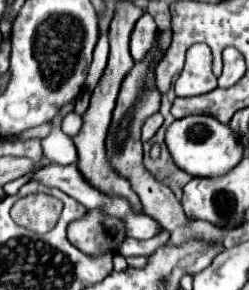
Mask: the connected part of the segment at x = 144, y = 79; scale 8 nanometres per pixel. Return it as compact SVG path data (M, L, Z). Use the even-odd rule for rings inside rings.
M153 46L153 50L147 54L147 58L143 62L137 62L131 68L131 72L127 74L127 80L123 80L123 88L117 96L117 106L113 110L113 120L111 120L111 126L109 126L109 132L107 132L107 140L105 140L107 162L119 176L123 176L131 182L133 190L141 198L143 210L151 218L155 218L161 224L161 228L171 232L171 242L173 244L183 244L183 240L189 240L193 236L203 238L207 242L221 242L223 234L225 234L221 228L213 228L211 222L205 222L205 220L189 222L183 208L179 208L179 202L173 196L173 192L169 188L165 188L163 184L159 184L143 166L141 124L145 122L145 118L149 118L151 114L155 114L159 110L159 102L161 102L161 94L155 88L155 76L153 76L153 68L151 68L153 62L157 62L157 58L159 58L159 52Z

